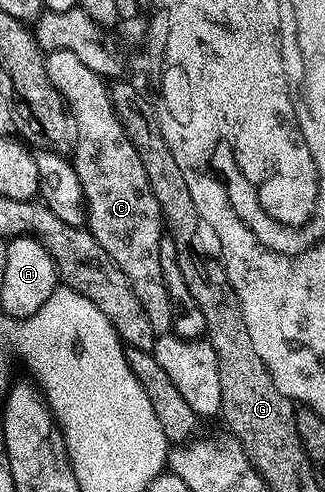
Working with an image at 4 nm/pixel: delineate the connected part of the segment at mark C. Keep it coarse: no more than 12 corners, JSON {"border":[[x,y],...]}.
{"border":[[46,53],[73,117],[85,227],[156,336],[173,310],[165,229],[104,77]]}

